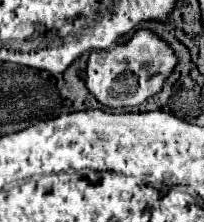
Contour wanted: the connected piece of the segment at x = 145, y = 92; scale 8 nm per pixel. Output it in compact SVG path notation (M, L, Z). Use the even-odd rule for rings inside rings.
M137 29L127 43L115 45L113 49L109 49L105 53L91 53L89 55L87 89L107 107L135 107L135 105L143 103L147 97L153 97L163 89L165 79L173 73L177 63L179 63L179 59L167 41L157 37L157 33L153 33L151 29Z

